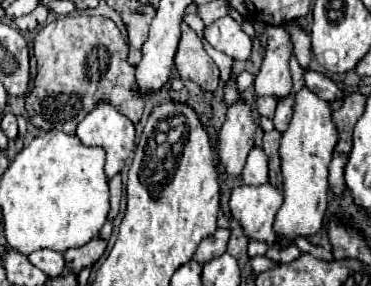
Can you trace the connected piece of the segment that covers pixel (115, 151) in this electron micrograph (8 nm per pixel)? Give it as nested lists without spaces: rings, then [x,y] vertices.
[[[99,101],[95,109],[77,125],[77,137],[91,147],[105,147],[105,175],[115,177],[135,149],[135,123],[119,113],[109,101]]]

